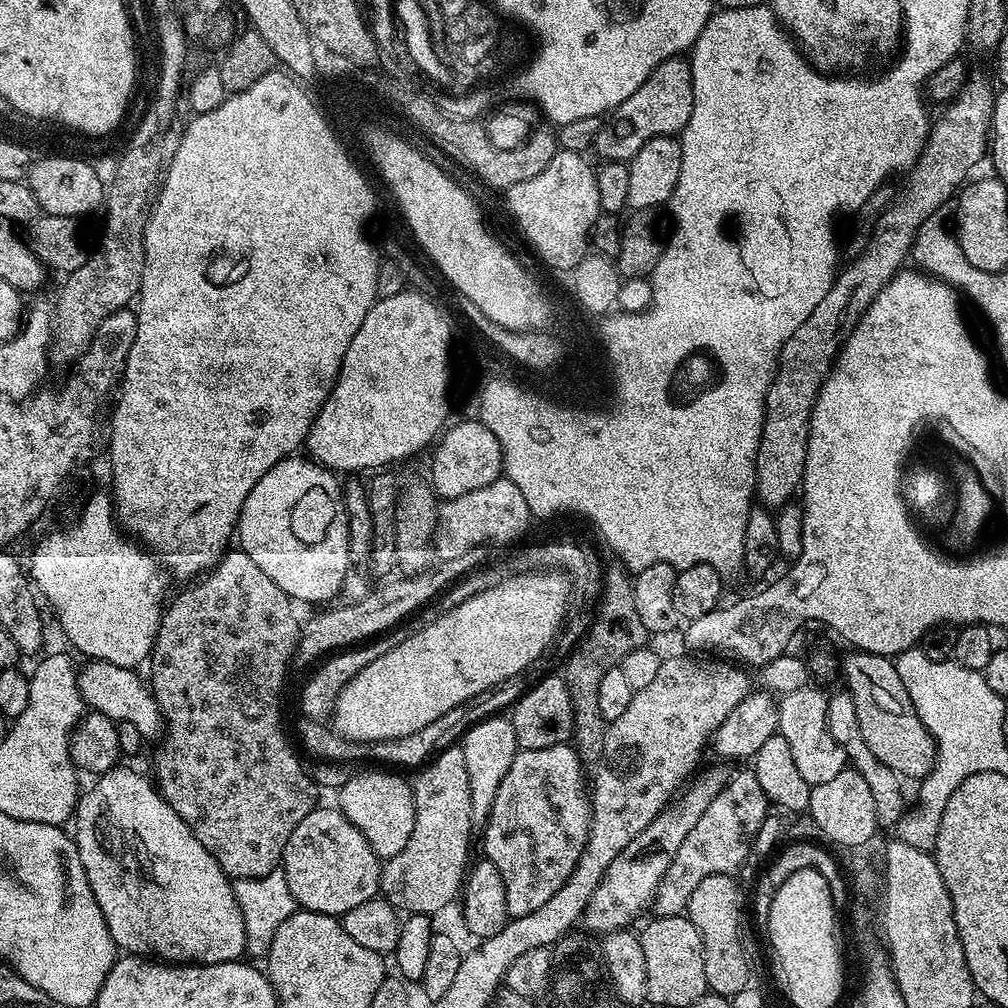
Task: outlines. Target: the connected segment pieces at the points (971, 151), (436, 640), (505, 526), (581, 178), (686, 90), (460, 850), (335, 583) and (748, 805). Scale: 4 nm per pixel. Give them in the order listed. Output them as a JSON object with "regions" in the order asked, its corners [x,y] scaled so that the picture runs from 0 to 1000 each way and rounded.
{"regions":[[[[968,75],[965,79],[964,76],[957,78],[952,90],[944,96],[942,102],[938,106],[941,107],[930,119],[928,116],[927,122],[922,126],[921,139],[917,142],[915,153],[900,172],[899,178],[901,180],[898,181],[897,188],[892,188],[888,198],[874,211],[865,235],[861,237],[861,243],[853,249],[852,254],[844,259],[845,263],[838,270],[836,267],[825,279],[819,296],[815,296],[815,300],[812,300],[812,304],[808,304],[808,312],[804,312],[804,315],[800,315],[800,319],[796,319],[796,323],[792,323],[792,327],[788,327],[788,331],[784,331],[780,343],[774,349],[770,374],[766,376],[766,382],[760,391],[760,399],[758,400],[758,422],[750,455],[750,487],[748,489],[749,495],[757,503],[763,506],[773,506],[789,493],[786,492],[789,488],[791,491],[798,475],[806,408],[819,375],[827,367],[829,354],[832,353],[834,345],[843,335],[845,328],[851,323],[853,313],[867,300],[869,293],[885,279],[886,274],[894,269],[896,262],[893,261],[897,257],[899,259],[902,257],[913,227],[928,215],[925,213],[940,197],[943,199],[951,191],[957,180],[965,174],[963,171],[967,169],[968,162],[975,155],[977,158],[982,147],[984,110],[987,104],[986,87],[983,87],[974,76]]],[[[555,565],[520,568],[517,571],[499,575],[498,578],[486,585],[478,585],[478,589],[472,589],[465,596],[458,597],[458,601],[450,601],[450,605],[438,609],[434,615],[420,622],[415,629],[407,629],[407,633],[403,633],[403,637],[395,637],[395,641],[391,641],[391,645],[386,645],[384,649],[379,649],[379,653],[374,653],[372,657],[367,657],[367,661],[362,661],[360,665],[355,665],[355,669],[351,669],[351,673],[347,673],[347,677],[343,677],[343,681],[335,688],[327,711],[328,721],[334,730],[340,730],[342,734],[364,740],[373,734],[403,732],[403,728],[411,728],[415,724],[419,724],[419,720],[427,720],[427,716],[431,716],[431,712],[438,712],[438,708],[450,704],[450,700],[454,700],[458,696],[478,688],[478,685],[486,685],[490,681],[494,681],[494,677],[502,677],[502,673],[511,673],[511,671],[523,668],[525,666],[523,663],[543,643],[547,644],[549,642],[550,636],[557,626],[560,613],[563,610],[564,598],[565,582],[563,573],[560,567]]],[[[503,474],[491,476],[486,482],[478,482],[478,486],[466,486],[466,490],[437,500],[437,516],[431,533],[432,551],[437,556],[445,556],[464,546],[479,545],[480,540],[504,540],[514,535],[529,516],[522,494],[518,494],[518,486]]],[[[553,149],[550,157],[546,157],[546,165],[538,169],[538,173],[530,173],[530,177],[522,177],[522,181],[514,181],[502,188],[504,206],[516,225],[516,230],[528,241],[528,246],[548,266],[556,270],[566,271],[574,264],[585,250],[585,235],[591,217],[597,212],[593,200],[593,181],[588,164],[583,164],[582,154],[573,151]]],[[[679,58],[657,62],[645,73],[645,77],[641,77],[641,81],[637,81],[637,85],[633,85],[633,89],[621,97],[621,101],[607,108],[602,118],[596,122],[589,151],[595,154],[596,160],[625,160],[629,153],[633,153],[633,149],[637,149],[637,145],[641,145],[641,141],[645,141],[645,137],[674,136],[681,121],[685,121],[685,109],[688,109],[686,63]]],[[[449,740],[432,747],[412,770],[413,774],[408,775],[411,823],[407,823],[403,839],[380,854],[376,888],[398,906],[428,910],[451,889],[453,892],[466,861],[464,840],[470,822],[466,815],[466,772],[462,769],[459,741]]],[[[291,450],[285,452],[283,456],[277,456],[272,463],[264,466],[264,470],[260,470],[260,474],[256,474],[256,478],[252,478],[252,486],[248,486],[248,490],[244,490],[244,498],[238,507],[238,517],[234,520],[234,528],[236,529],[236,536],[238,532],[238,540],[236,540],[237,547],[248,550],[248,555],[260,564],[272,577],[276,577],[276,581],[285,591],[290,592],[291,596],[302,599],[313,599],[310,601],[317,601],[320,595],[327,595],[329,597],[336,592],[337,582],[341,579],[341,574],[347,569],[347,561],[345,559],[345,511],[341,505],[341,490],[339,487],[339,480],[334,469],[330,468],[328,464],[321,463],[320,460],[314,460],[309,454],[303,454],[298,450]]],[[[738,764],[725,771],[719,778],[717,784],[700,800],[696,812],[688,818],[688,823],[681,827],[681,835],[673,839],[673,847],[669,847],[669,855],[665,855],[665,863],[657,871],[655,881],[651,885],[649,894],[649,905],[651,909],[673,909],[682,902],[685,895],[685,887],[688,887],[688,882],[692,880],[692,875],[696,871],[704,871],[708,867],[720,867],[725,869],[733,866],[739,860],[739,853],[747,844],[747,833],[757,817],[757,813],[764,808],[764,799],[760,788],[756,788],[756,780],[752,777],[752,772],[744,764]]]]}

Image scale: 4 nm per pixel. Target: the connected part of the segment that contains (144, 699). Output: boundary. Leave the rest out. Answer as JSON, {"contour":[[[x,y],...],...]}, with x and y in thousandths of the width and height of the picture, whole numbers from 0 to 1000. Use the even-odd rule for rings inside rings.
{"contour":[[[87,655],[86,658],[78,664],[77,674],[79,677],[79,691],[83,693],[84,699],[90,705],[105,708],[105,712],[116,715],[120,718],[132,718],[137,724],[140,735],[147,736],[160,729],[164,725],[163,709],[159,706],[159,697],[155,695],[155,689],[151,688],[150,682],[146,678],[139,676],[139,667],[130,663],[113,661],[104,655]]]}

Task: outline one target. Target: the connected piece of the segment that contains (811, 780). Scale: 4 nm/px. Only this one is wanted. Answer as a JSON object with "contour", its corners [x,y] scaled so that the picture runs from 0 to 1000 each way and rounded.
{"contour":[[[801,681],[773,691],[772,728],[780,732],[781,738],[792,759],[796,772],[804,779],[826,774],[842,757],[837,742],[825,731],[821,723],[821,694],[813,683]]]}

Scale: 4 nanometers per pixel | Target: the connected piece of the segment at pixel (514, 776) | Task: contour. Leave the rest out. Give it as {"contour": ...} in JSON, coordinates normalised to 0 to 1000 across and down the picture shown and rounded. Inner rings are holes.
{"contour":[[[566,737],[542,740],[538,744],[516,744],[510,756],[506,756],[506,764],[502,764],[498,780],[494,780],[490,800],[486,800],[484,814],[478,822],[479,848],[494,859],[494,867],[498,867],[498,875],[502,875],[505,910],[521,909],[526,903],[534,903],[534,899],[546,895],[546,891],[558,883],[565,867],[569,867],[569,859],[573,859],[573,851],[577,851],[587,819],[585,778],[581,770],[579,774],[579,766],[581,760]]]}

